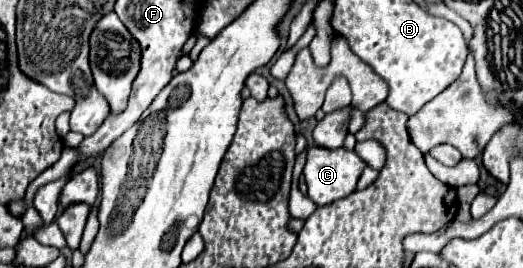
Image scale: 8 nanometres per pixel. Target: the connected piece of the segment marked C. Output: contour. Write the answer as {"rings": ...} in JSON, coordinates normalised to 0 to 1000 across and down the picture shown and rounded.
{"rings":[[[597,545],[589,560],[589,590],[585,590],[585,619],[581,619],[589,739],[604,769],[623,769],[650,739],[662,739],[665,724],[673,724],[681,709],[681,679],[685,679],[692,634],[696,634],[696,604],[681,582],[681,567],[665,567],[658,552],[623,560],[623,552]]]}

